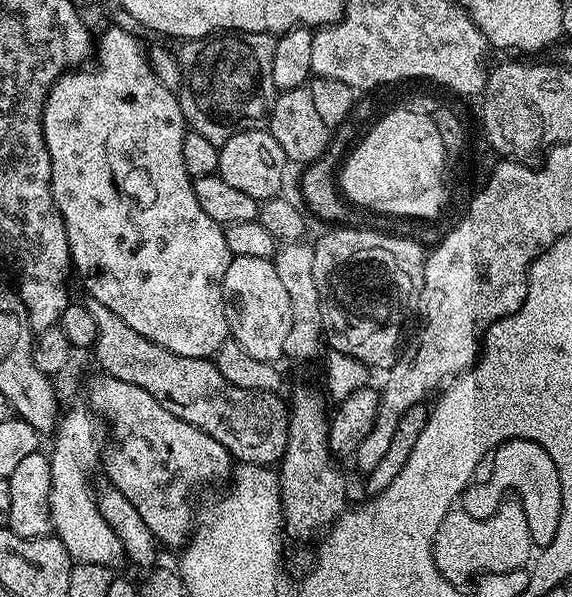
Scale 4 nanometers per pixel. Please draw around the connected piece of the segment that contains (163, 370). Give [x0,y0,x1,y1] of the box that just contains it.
[85,298,289,465]

